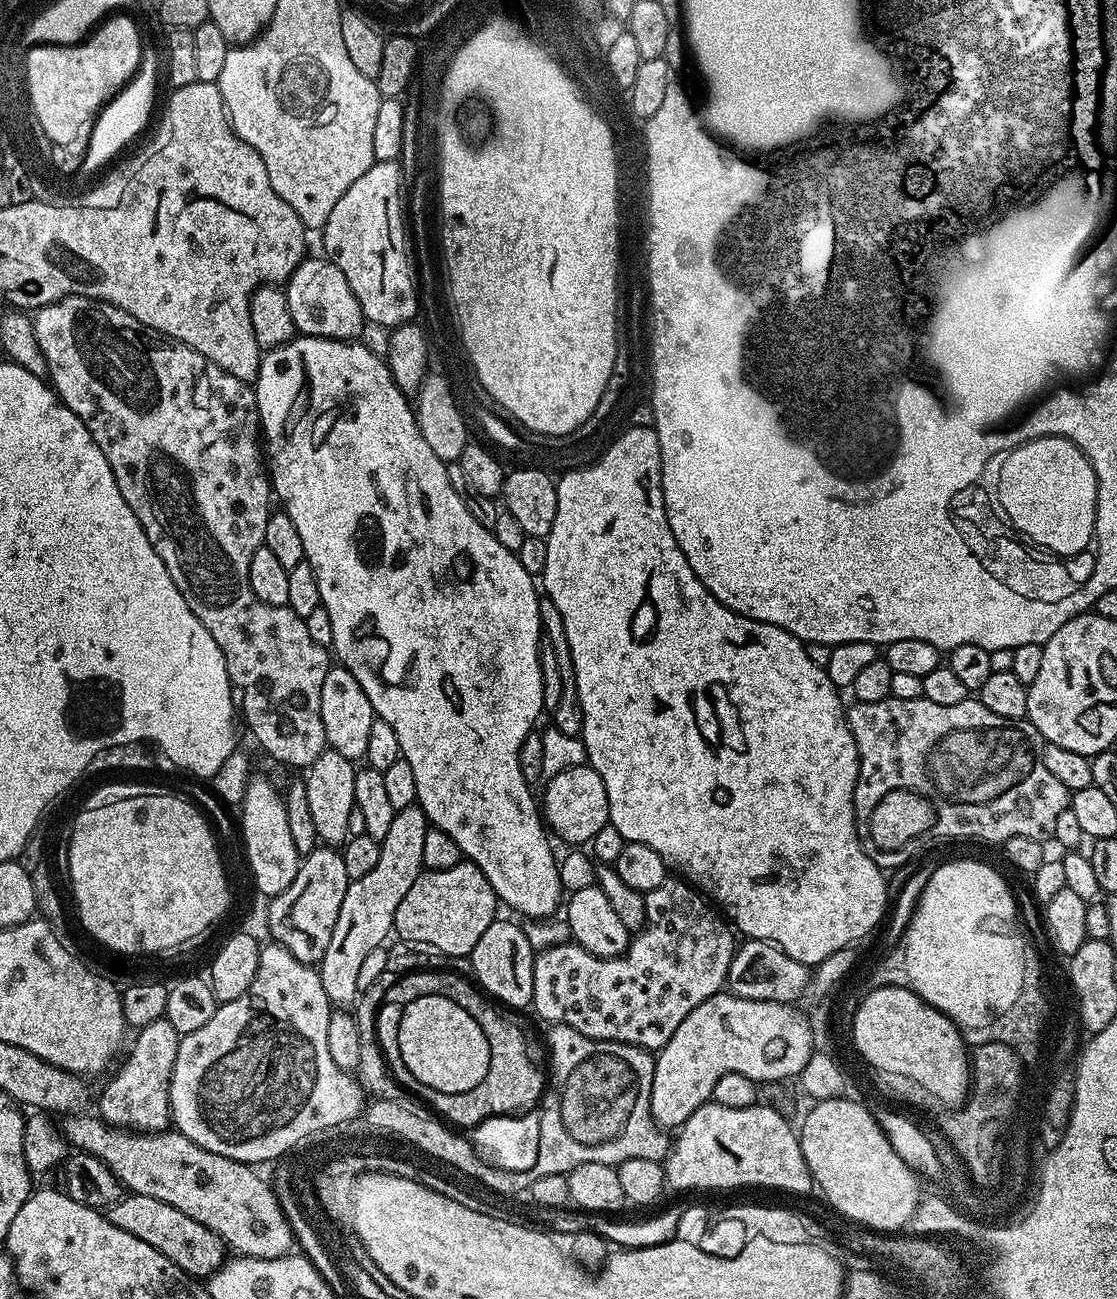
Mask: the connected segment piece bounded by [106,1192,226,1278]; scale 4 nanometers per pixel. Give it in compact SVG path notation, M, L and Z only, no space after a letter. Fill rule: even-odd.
M137 1192L124 1194L107 1209L106 1215L110 1222L114 1222L114 1226L118 1226L118 1230L126 1230L126 1234L142 1238L142 1242L154 1246L158 1254L166 1254L166 1258L170 1258L174 1266L178 1266L193 1278L211 1276L226 1259L226 1245L222 1237L214 1234L214 1230L206 1230L202 1222L194 1222L190 1214L182 1214L182 1210L166 1206L166 1202L158 1202L158 1198L150 1198Z

